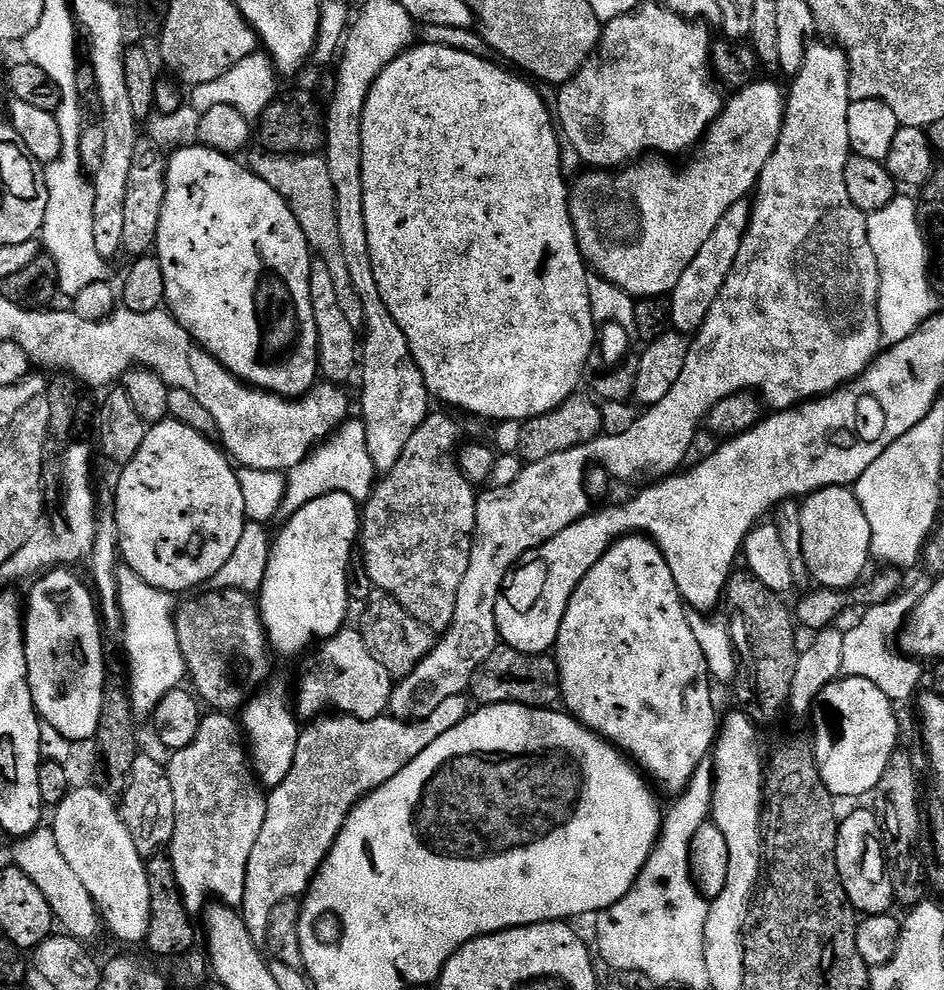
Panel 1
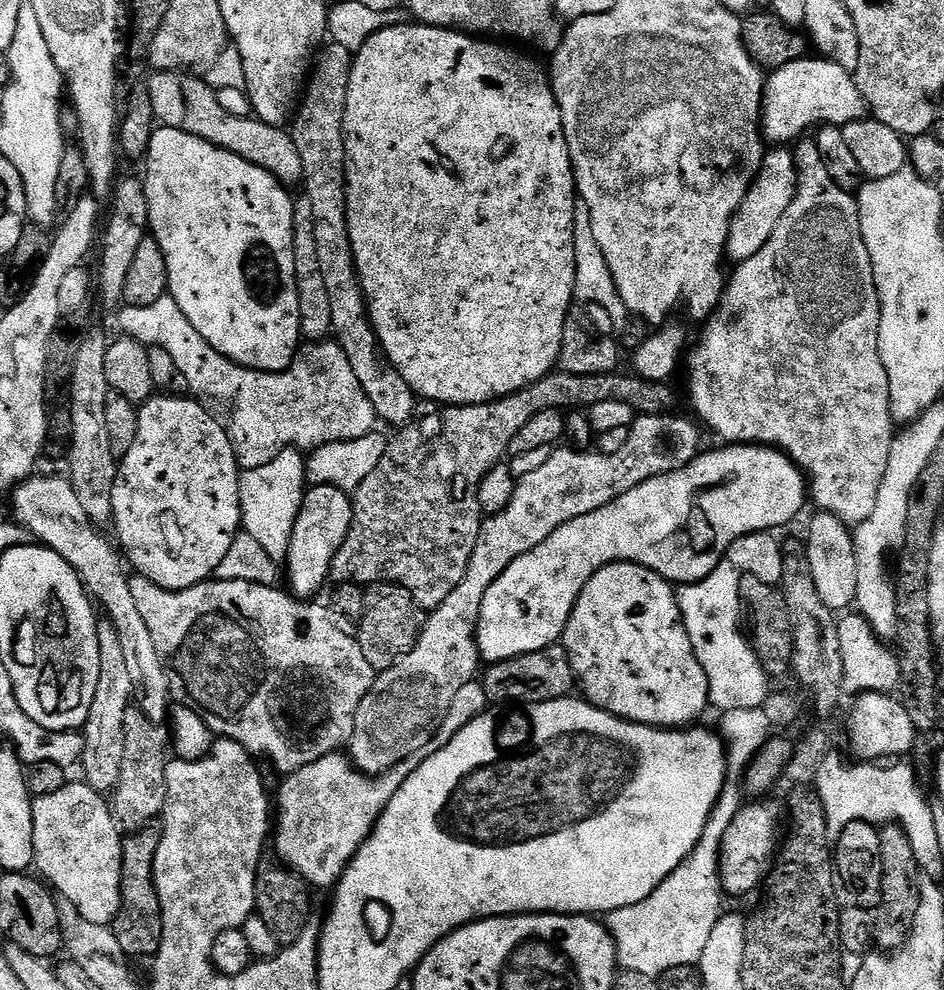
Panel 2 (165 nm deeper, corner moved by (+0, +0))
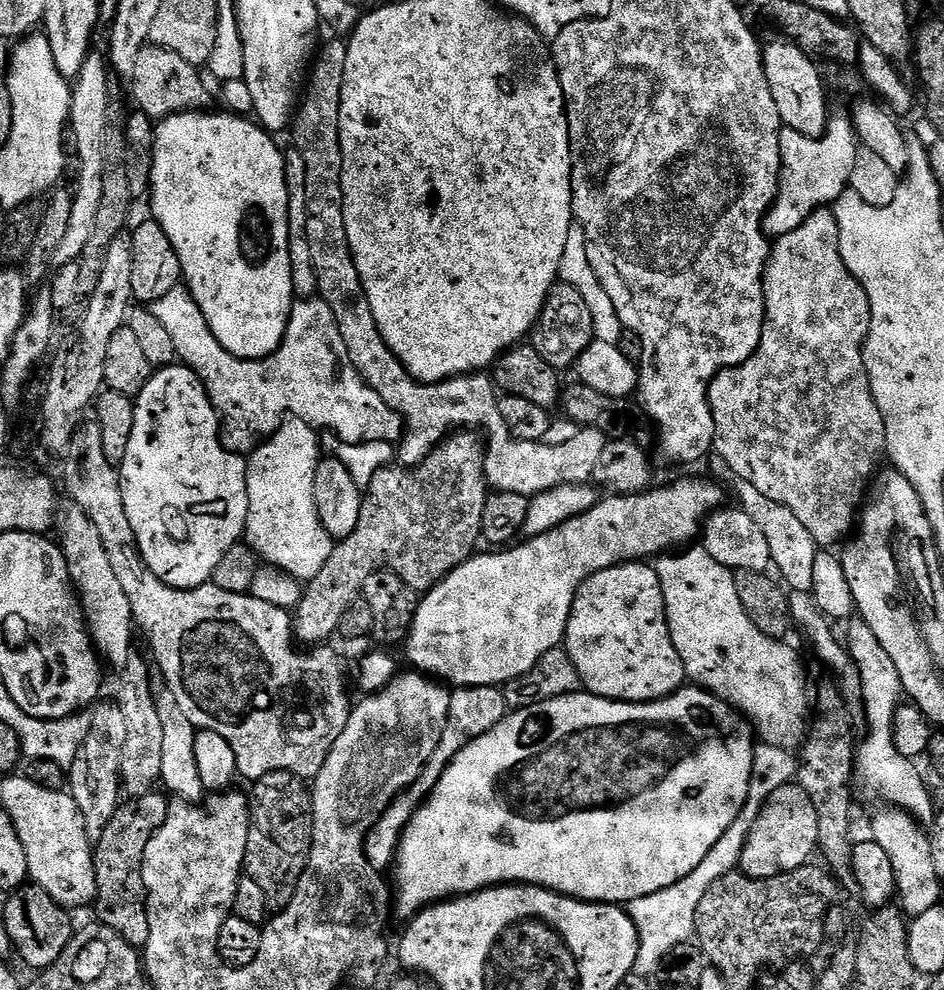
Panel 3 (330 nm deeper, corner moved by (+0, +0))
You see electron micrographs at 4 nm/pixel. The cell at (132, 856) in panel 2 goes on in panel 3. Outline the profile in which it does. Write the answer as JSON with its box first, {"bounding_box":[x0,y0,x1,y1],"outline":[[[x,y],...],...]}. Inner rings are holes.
{"bounding_box":[94,790,169,950],"outline":[[[160,790],[125,799],[116,809],[114,818],[110,818],[106,830],[102,830],[102,834],[94,844],[96,857],[95,919],[99,923],[110,926],[110,930],[126,938],[126,942],[130,942],[130,946],[137,950],[143,950],[150,938],[148,896],[144,892],[142,882],[142,858],[146,854],[146,846],[150,838],[162,826],[162,822],[166,822],[169,803],[169,797]]]}

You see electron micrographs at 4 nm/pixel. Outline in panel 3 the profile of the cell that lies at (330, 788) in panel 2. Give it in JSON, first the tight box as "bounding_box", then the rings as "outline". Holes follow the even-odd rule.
{"bounding_box":[364,686,510,874],"outline":[[[478,686],[477,688],[456,688],[450,698],[450,714],[446,718],[446,730],[442,730],[442,742],[438,742],[438,750],[430,758],[430,762],[424,764],[422,774],[413,782],[405,792],[393,800],[392,805],[378,818],[378,822],[370,830],[370,834],[364,843],[364,853],[370,862],[381,874],[387,873],[396,863],[396,852],[400,848],[400,840],[404,837],[404,831],[414,818],[414,814],[424,805],[429,794],[438,786],[442,774],[450,766],[453,758],[464,749],[474,738],[494,730],[498,722],[508,715],[510,709],[504,701],[504,693],[496,686]]]}

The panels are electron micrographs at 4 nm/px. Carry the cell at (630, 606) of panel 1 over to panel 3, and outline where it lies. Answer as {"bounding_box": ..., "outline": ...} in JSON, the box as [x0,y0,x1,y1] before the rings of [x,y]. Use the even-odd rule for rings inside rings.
{"bounding_box":[563,562,686,704],"outline":[[[625,562],[602,570],[578,589],[570,610],[568,629],[564,631],[563,647],[568,649],[574,666],[578,666],[581,685],[592,695],[607,700],[625,700],[635,704],[661,700],[686,684],[682,658],[678,658],[678,650],[674,650],[674,642],[670,638],[658,574],[655,567],[644,562]]]}

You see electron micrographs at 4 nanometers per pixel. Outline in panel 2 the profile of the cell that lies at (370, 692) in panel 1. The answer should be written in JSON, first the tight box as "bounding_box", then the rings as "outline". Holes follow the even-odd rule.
{"bounding_box":[130,574,378,774],"outline":[[[136,574],[130,579],[130,590],[134,593],[134,602],[138,606],[142,618],[146,622],[150,635],[154,637],[154,646],[158,646],[158,654],[164,663],[164,669],[170,682],[171,699],[177,705],[194,710],[206,722],[213,737],[233,740],[252,753],[253,757],[269,756],[276,763],[280,774],[302,770],[310,762],[318,762],[318,758],[326,758],[332,752],[340,752],[352,741],[354,734],[354,718],[358,714],[358,706],[362,706],[362,698],[371,692],[372,684],[378,673],[366,662],[365,655],[359,645],[357,637],[339,628],[335,624],[331,607],[316,602],[305,602],[287,591],[279,592],[279,587],[271,584],[251,584],[245,580],[218,580],[209,578],[193,588],[183,588],[180,592],[172,592],[169,588],[160,588],[153,580]]]}

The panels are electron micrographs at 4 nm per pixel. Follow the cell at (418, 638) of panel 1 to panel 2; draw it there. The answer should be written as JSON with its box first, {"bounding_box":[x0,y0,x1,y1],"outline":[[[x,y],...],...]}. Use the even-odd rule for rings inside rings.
{"bounding_box":[356,584,425,674],"outline":[[[371,584],[364,591],[364,612],[358,621],[356,637],[366,662],[378,674],[385,672],[397,660],[412,652],[423,629],[425,611],[397,584]]]}

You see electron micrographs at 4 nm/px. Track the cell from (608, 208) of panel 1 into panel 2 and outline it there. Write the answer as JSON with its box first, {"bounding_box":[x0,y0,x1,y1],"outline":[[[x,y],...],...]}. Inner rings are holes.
{"bounding_box":[762,59,869,146],"outline":[[[815,59],[786,62],[786,66],[775,69],[765,79],[762,131],[769,145],[788,146],[799,141],[807,128],[812,130],[825,124],[843,126],[869,115],[868,103],[858,90],[855,75],[832,60]]]}

